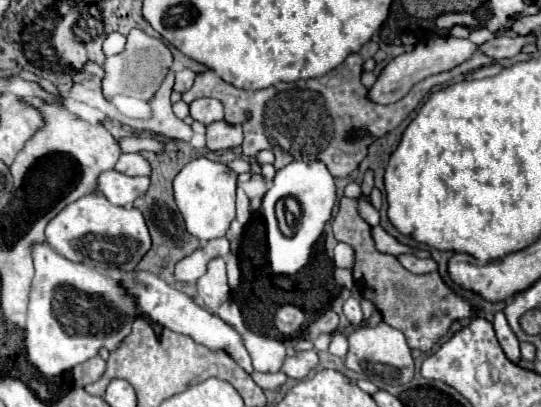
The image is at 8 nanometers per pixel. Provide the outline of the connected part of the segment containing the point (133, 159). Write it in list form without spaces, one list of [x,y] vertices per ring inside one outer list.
[[[122,154],[118,158],[114,170],[124,172],[126,176],[148,176],[150,164],[144,160],[142,154]]]

